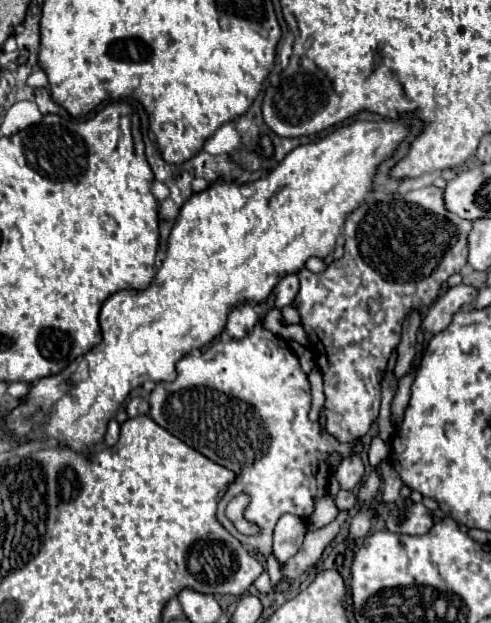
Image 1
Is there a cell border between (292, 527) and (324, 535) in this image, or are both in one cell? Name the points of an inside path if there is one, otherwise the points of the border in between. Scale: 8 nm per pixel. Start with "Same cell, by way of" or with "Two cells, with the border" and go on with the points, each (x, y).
Two cells, with the border (282, 569), (297, 554), (308, 530)

